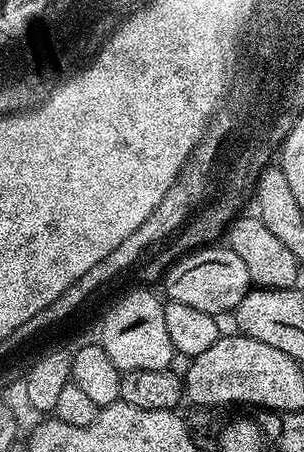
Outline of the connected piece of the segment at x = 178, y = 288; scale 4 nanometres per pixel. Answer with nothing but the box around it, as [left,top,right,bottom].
[164,246,251,317]

